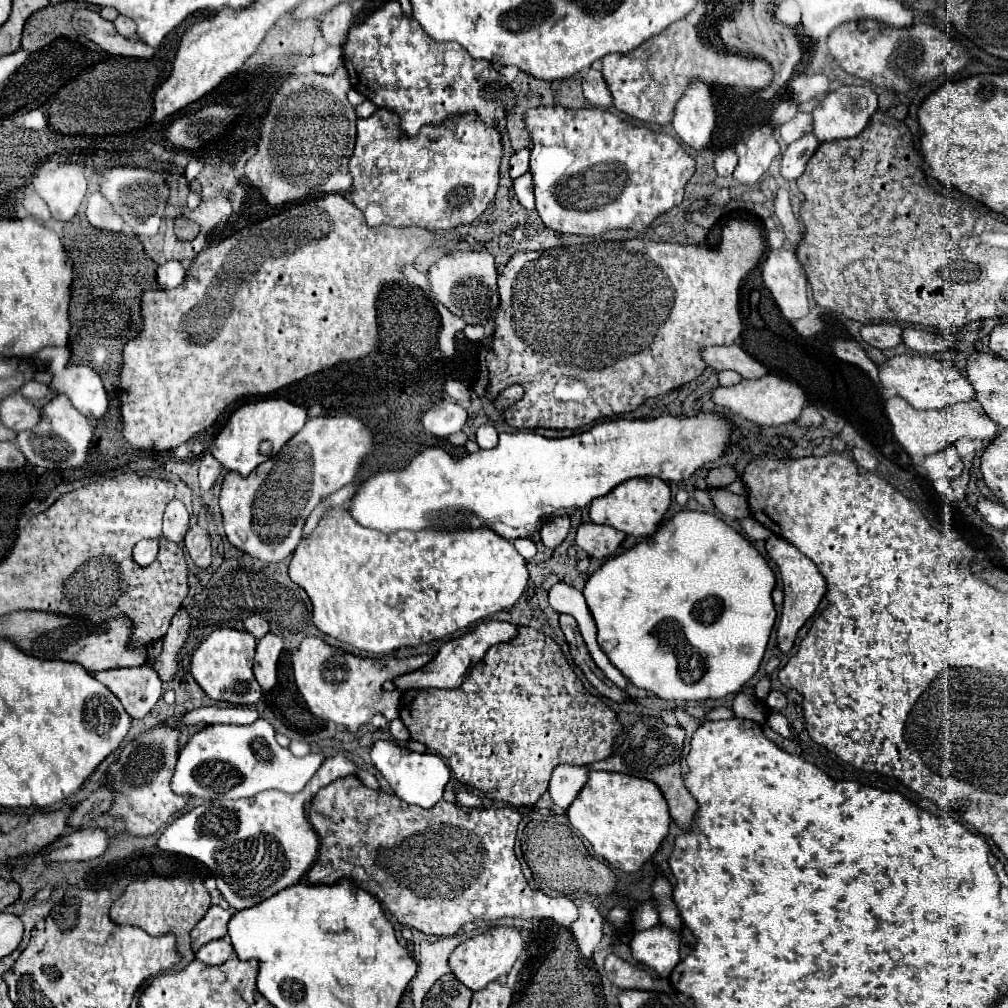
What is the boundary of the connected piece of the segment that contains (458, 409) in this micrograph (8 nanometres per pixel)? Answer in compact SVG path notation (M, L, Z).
M438 402L422 416L422 426L426 432L434 434L436 438L446 438L456 434L466 424L466 410L456 402Z

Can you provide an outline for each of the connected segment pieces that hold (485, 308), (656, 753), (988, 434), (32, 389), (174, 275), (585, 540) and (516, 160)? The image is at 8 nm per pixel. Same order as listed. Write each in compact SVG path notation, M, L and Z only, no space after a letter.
M452 252L444 258L440 258L430 268L430 284L434 298L440 300L452 314L464 318L468 324L482 324L486 322L494 310L498 308L498 288L496 288L496 266L494 258L488 252Z
M644 718L634 724L634 728L626 734L622 746L616 748L616 752L612 756L608 756L602 762L594 762L590 768L592 770L606 770L606 772L620 772L620 774L628 774L628 776L636 776L636 778L644 778L644 780L654 782L662 790L662 794L670 806L672 820L682 830L688 830L692 826L696 812L698 812L698 804L690 796L690 792L686 790L682 772L680 772L682 746L684 746L684 730L680 726L668 726L668 724L658 722L654 718Z
M894 396L884 400L884 412L890 420L894 438L902 444L908 454L928 456L942 450L948 444L954 444L960 438L978 438L978 440L992 440L998 432L998 426L982 412L982 406L976 400L968 400L962 404L954 404L942 410L916 410L904 398Z
M32 380L26 388L22 388L22 394L30 400L42 400L42 398L56 396L56 390L50 390L50 384L42 384L42 382Z
M170 260L158 268L158 284L162 288L178 288L186 278L186 270L182 262Z
M580 524L576 532L576 544L586 550L592 558L608 558L612 556L618 546L624 542L626 534L612 528L612 526L600 526L600 524Z
M524 148L520 152L516 152L512 158L510 158L510 178L518 178L522 174L528 172L528 162L530 162L530 148Z

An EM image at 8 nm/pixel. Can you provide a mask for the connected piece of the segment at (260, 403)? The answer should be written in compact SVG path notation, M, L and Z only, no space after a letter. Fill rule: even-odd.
M262 398L240 406L226 426L220 430L212 444L212 456L226 468L248 476L256 466L270 460L280 452L280 448L304 426L306 410L290 404L284 398Z

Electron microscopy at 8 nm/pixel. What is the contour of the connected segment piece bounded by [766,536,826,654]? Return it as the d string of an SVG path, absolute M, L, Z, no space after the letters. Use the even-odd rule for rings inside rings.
M770 536L766 540L766 552L768 556L776 562L780 576L782 576L782 584L784 584L784 606L782 606L782 616L780 616L780 626L778 626L778 648L782 654L786 654L792 646L794 646L794 638L798 634L798 630L804 626L804 622L816 612L824 592L826 592L826 582L820 574L820 570L816 568L816 564L806 558L800 550L796 550L790 542L786 542L784 538L778 536Z

